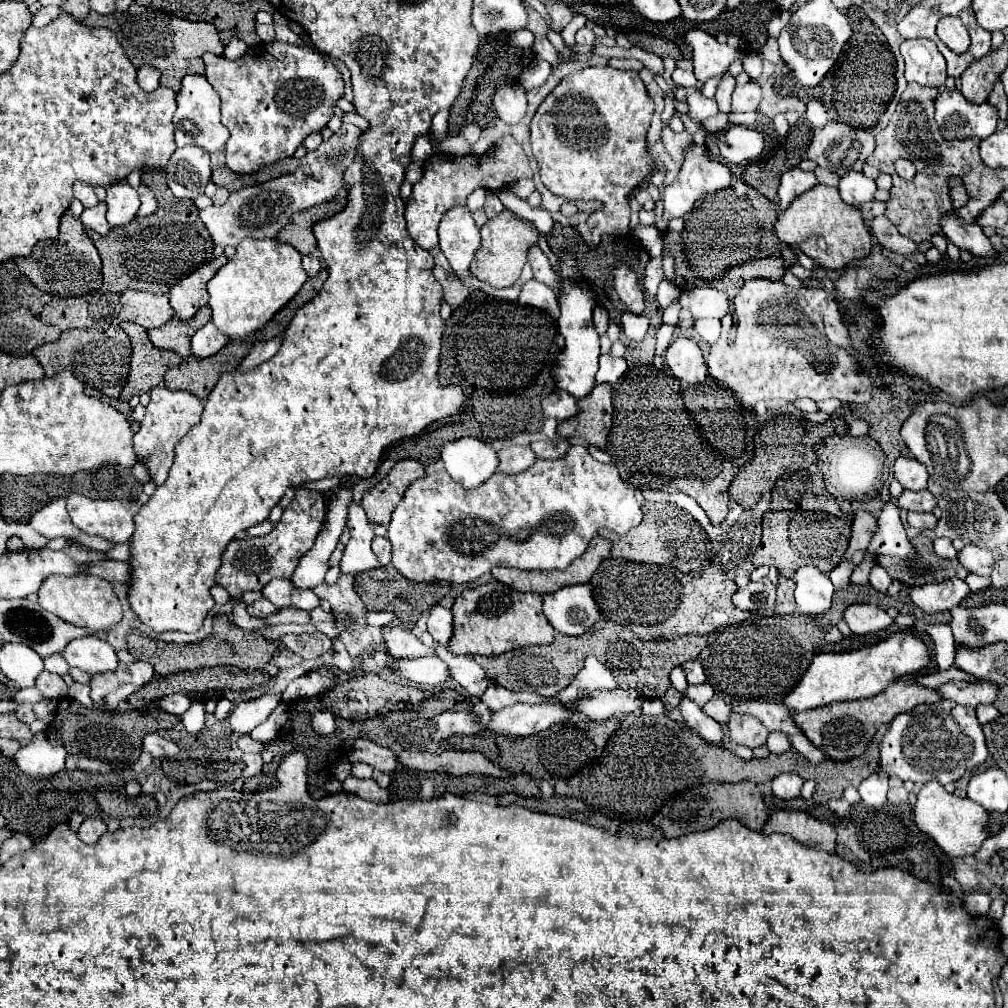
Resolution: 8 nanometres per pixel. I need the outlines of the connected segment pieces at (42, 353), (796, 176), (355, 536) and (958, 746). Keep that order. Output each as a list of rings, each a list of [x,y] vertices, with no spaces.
[[[109,327],[107,331],[91,331],[91,329],[69,329],[63,331],[61,337],[49,345],[41,345],[33,351],[37,361],[43,365],[45,375],[53,377],[59,369],[69,369],[79,381],[85,383],[87,393],[93,391],[109,391],[109,397],[119,397],[129,375],[129,359],[131,359],[131,341],[119,327]]]
[[[793,167],[787,173],[783,173],[781,175],[781,185],[779,185],[779,207],[781,207],[781,211],[785,207],[789,207],[789,203],[795,197],[799,197],[805,191],[813,189],[817,183],[819,181],[815,179],[815,173],[807,173],[799,167]]]
[[[359,503],[349,505],[347,529],[351,531],[351,539],[345,547],[341,569],[359,573],[359,571],[379,567],[379,561],[377,561],[375,553],[371,551],[371,539],[375,536],[373,525],[369,523],[369,519]]]
[[[951,699],[937,705],[919,705],[909,713],[895,717],[881,741],[881,769],[903,781],[929,783],[937,779],[941,785],[955,783],[965,771],[987,759],[983,729],[975,719],[975,709],[959,705]]]

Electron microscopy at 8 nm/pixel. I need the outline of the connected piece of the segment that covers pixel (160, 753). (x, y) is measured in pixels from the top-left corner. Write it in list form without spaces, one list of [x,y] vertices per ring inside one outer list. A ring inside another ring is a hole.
[[[149,733],[145,739],[143,739],[143,749],[149,751],[153,757],[175,757],[179,755],[179,745],[173,743],[173,741],[167,741],[163,739],[159,733]]]

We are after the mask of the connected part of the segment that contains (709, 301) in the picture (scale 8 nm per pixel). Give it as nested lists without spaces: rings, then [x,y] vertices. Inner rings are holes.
[[[757,279],[747,281],[737,295],[735,291],[739,289],[735,289],[735,285],[731,287],[731,283],[735,281],[717,281],[717,287],[725,291],[717,291],[717,287],[698,287],[683,291],[680,298],[681,306],[688,308],[696,319],[694,327],[697,321],[713,325],[713,329],[697,329],[701,337],[697,345],[701,345],[703,353],[715,342],[707,357],[711,377],[727,383],[743,403],[747,403],[747,397],[749,403],[751,397],[757,397],[757,401],[765,401],[775,409],[782,407],[782,399],[784,405],[793,405],[794,401],[805,397],[813,401],[839,399],[851,405],[871,401],[873,381],[863,369],[859,353],[853,349],[837,301],[827,291],[809,287],[793,289],[783,281]],[[734,298],[735,321],[730,313]],[[704,316],[716,322],[698,319]],[[721,324],[727,327],[719,337]]]

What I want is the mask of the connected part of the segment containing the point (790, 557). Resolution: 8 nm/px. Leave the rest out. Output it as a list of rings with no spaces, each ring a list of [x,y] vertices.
[[[765,513],[761,527],[763,537],[755,539],[753,545],[753,567],[773,565],[781,575],[793,575],[801,565],[813,565],[823,573],[831,573],[843,561],[843,555],[849,547],[851,523],[853,517],[831,517],[829,513],[813,513],[813,523],[797,523],[797,521],[777,521],[779,513]]]

